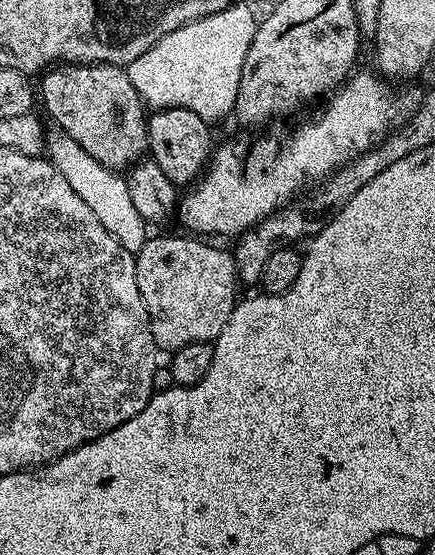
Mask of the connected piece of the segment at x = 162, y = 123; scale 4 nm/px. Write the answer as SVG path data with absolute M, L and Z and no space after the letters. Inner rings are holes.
M185 107L157 109L147 119L147 148L150 160L165 171L165 175L177 187L187 187L202 174L212 152L212 126L197 111Z

